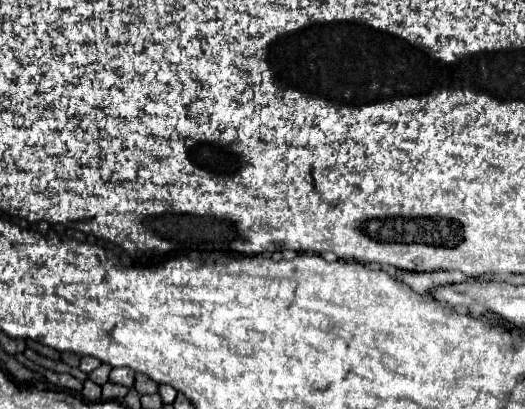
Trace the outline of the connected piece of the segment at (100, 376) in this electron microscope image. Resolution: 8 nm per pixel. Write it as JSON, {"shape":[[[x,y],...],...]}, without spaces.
{"shape":[[[102,364],[100,368],[96,368],[94,372],[90,372],[90,376],[88,378],[92,378],[96,384],[106,384],[108,382],[108,374],[110,374],[110,370],[112,370],[112,366],[108,366],[108,364]]]}

